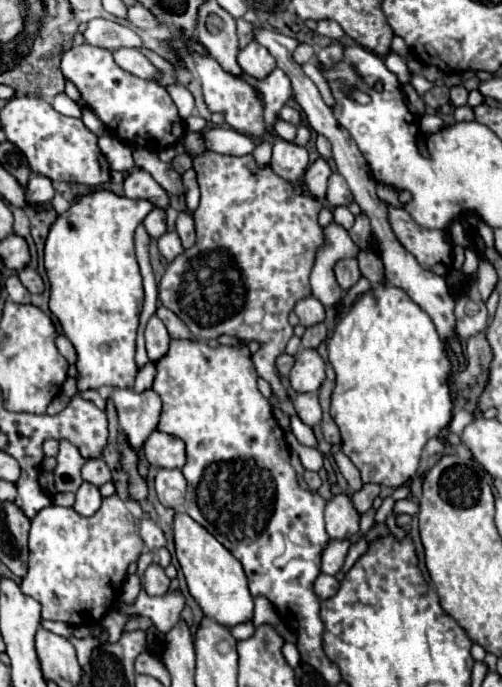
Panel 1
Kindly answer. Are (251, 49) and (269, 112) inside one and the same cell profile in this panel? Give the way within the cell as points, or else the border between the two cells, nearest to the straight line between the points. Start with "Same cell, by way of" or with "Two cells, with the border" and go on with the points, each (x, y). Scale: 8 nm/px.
Two cells, with the border (243, 73), (247, 73), (248, 75), (255, 77), (256, 79), (264, 79), (264, 77), (267, 77), (275, 68), (277, 68)

